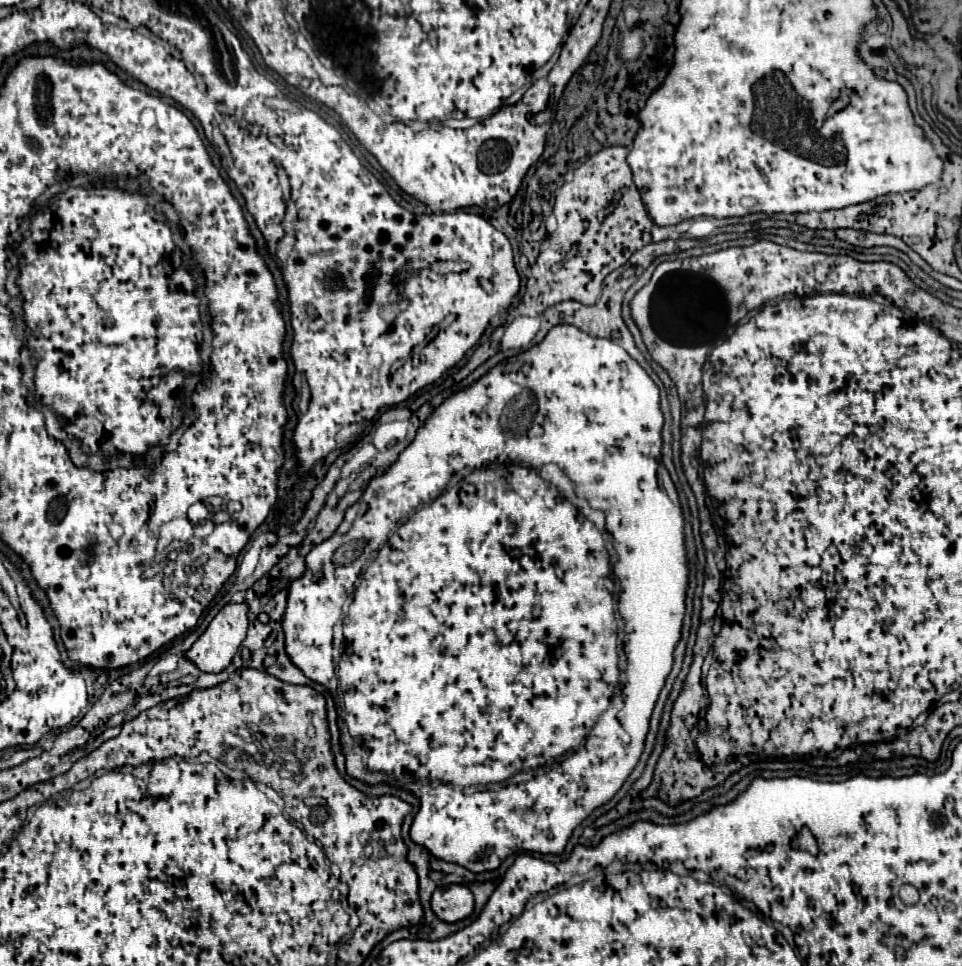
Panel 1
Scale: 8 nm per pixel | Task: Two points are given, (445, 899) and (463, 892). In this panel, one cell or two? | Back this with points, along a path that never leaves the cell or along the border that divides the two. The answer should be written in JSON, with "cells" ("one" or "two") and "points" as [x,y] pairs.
{"cells":"one","points":[[454,894]]}

